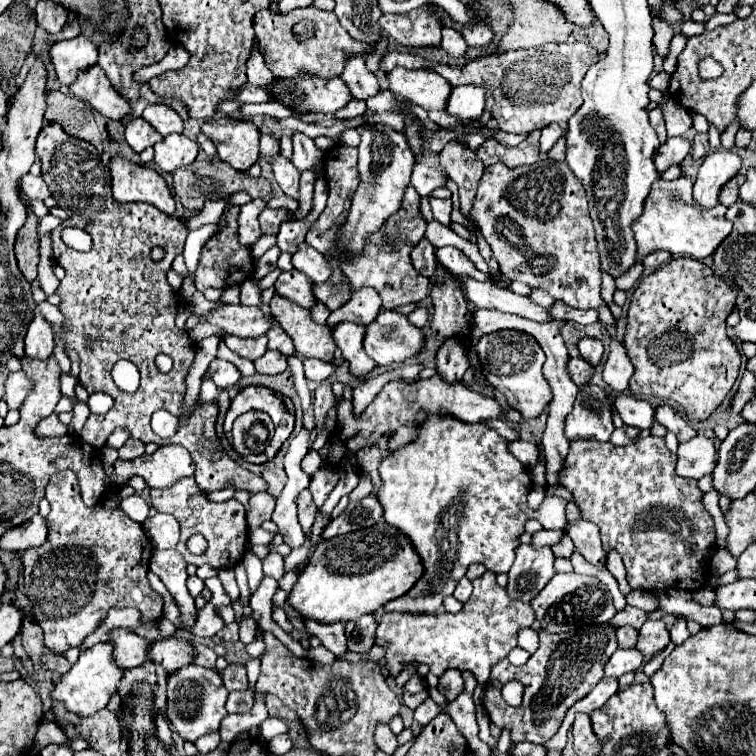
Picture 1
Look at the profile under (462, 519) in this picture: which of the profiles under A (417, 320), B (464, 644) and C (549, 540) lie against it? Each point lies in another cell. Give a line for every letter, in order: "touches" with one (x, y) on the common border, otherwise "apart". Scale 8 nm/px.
A: apart
B: touches (410, 613)
C: touches (554, 529)

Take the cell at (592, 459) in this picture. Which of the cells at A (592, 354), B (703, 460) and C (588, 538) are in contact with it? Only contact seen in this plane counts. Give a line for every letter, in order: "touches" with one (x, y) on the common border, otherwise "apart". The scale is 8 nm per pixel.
A: apart
B: touches (682, 475)
C: touches (599, 532)

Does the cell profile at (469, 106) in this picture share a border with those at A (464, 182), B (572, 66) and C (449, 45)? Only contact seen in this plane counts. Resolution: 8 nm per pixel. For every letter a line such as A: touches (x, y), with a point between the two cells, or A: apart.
A: apart
B: touches (476, 85)
C: apart

